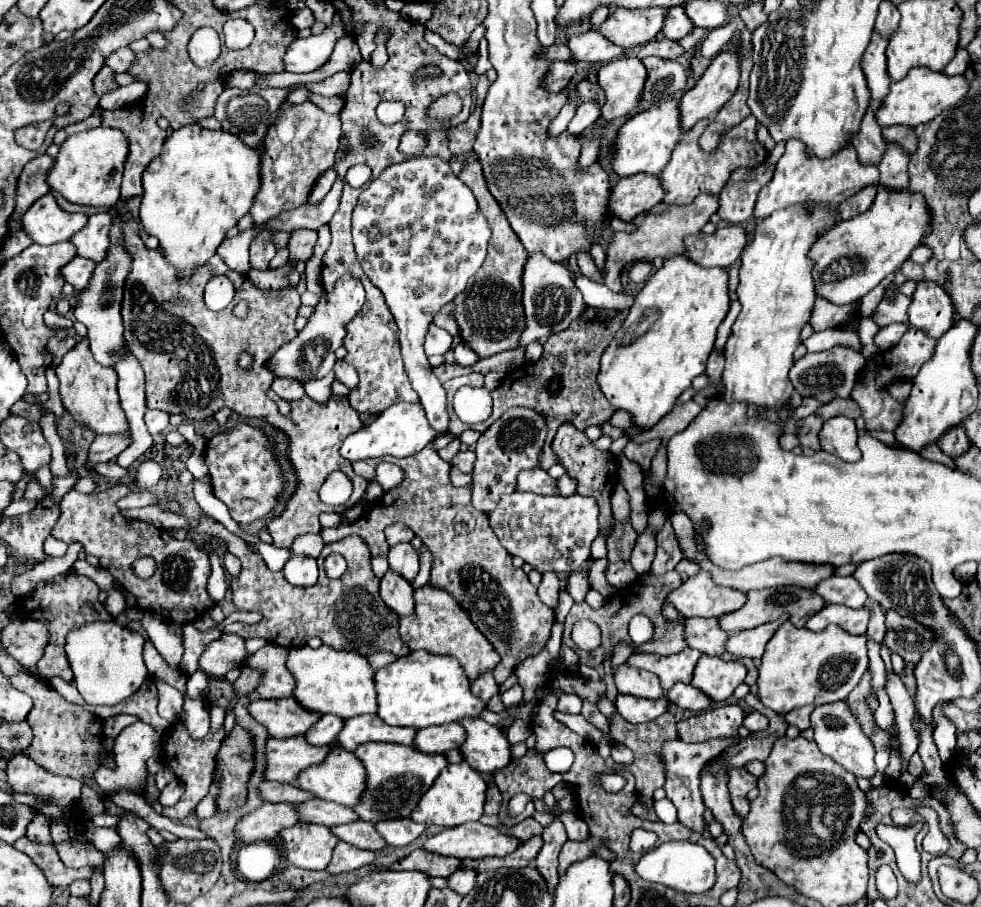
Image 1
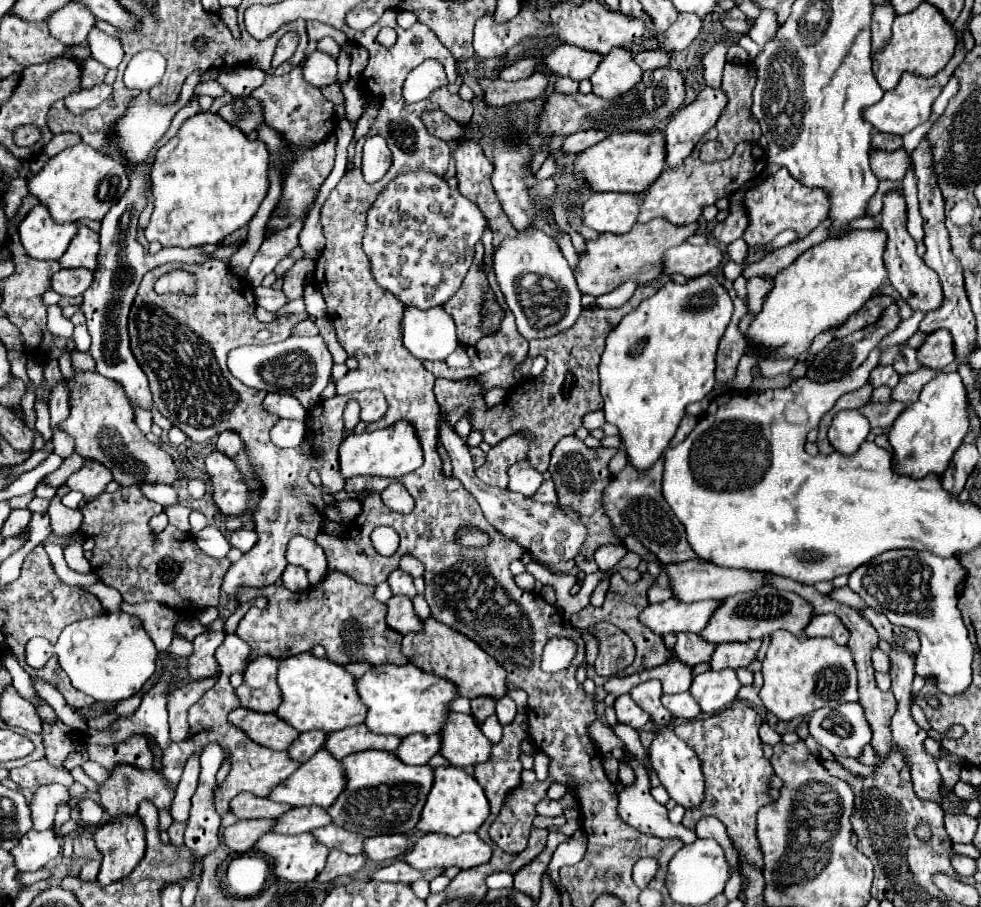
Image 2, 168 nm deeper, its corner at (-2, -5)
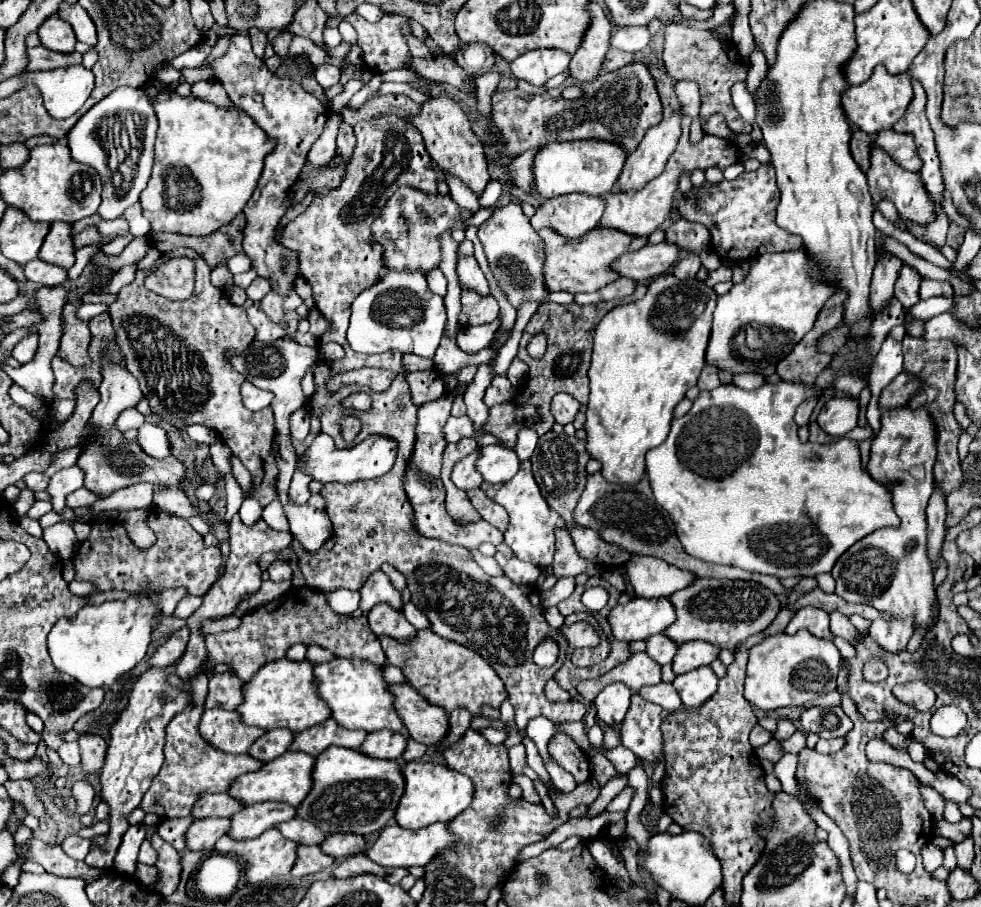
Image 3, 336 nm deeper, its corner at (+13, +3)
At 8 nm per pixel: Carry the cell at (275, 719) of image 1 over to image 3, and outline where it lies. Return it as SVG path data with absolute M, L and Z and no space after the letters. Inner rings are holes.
M224 708L206 710L200 720L200 732L214 748L232 754L248 752L248 748L266 734L264 728L248 726L240 720L238 712L228 712Z

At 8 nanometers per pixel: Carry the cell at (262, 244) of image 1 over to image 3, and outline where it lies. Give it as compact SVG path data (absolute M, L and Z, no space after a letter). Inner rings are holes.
M200 80L192 84L192 94L198 96L200 100L208 100L220 108L232 108L232 100L228 98L228 94L224 92L224 88L220 88L220 82L216 80Z

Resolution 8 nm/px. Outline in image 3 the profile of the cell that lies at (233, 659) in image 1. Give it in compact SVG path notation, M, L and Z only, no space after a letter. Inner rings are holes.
M184 626L184 628L180 628L178 632L174 632L174 634L154 652L154 656L150 658L150 664L152 664L152 666L158 666L158 668L166 668L166 666L176 664L176 662L182 658L184 650L186 650L186 646L188 646L188 640L190 640L190 628Z

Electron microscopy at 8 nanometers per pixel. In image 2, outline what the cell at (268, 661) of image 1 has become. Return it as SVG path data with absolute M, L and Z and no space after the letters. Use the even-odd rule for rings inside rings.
M261 656L253 660L243 672L243 684L235 688L239 704L253 712L275 712L281 700L277 686L277 666L275 658Z

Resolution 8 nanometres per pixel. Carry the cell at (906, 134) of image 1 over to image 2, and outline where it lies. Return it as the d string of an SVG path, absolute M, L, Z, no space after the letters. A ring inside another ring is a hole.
M875 132L873 140L871 140L871 148L885 150L885 152L893 152L901 146L903 146L903 140L899 136L891 136L891 134L883 134L883 132Z

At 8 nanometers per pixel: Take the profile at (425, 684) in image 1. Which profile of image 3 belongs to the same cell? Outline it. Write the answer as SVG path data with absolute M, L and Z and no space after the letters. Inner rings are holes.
M336 658L328 664L314 666L314 676L318 680L318 692L332 710L332 718L350 730L376 732L382 728L402 730L404 722L400 720L394 708L394 696L388 690L388 684L382 676L382 668L370 664L368 660L344 660Z

